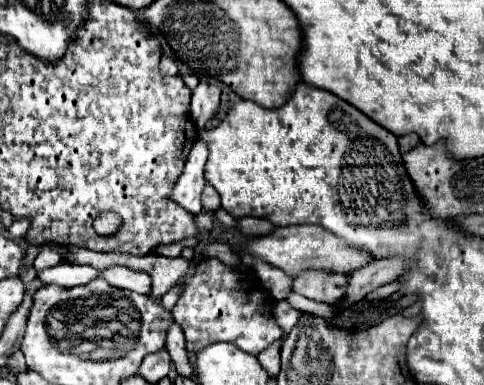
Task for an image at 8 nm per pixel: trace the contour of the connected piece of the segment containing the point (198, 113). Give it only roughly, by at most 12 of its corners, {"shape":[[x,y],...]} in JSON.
{"shape":[[200,81],[190,117],[198,129],[216,113],[220,87]]}

